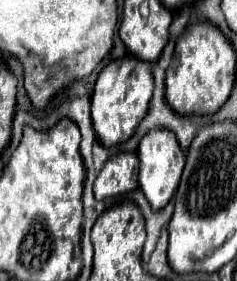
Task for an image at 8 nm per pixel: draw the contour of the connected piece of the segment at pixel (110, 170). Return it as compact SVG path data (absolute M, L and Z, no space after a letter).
M120 152L106 160L94 182L96 200L114 198L138 188L138 158L132 152Z

